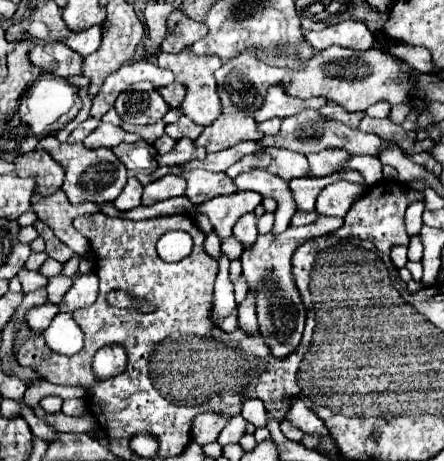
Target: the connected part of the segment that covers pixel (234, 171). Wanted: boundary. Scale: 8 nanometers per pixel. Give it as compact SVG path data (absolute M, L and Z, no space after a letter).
M266 148L262 152L244 156L240 162L236 162L234 166L230 166L226 170L226 174L230 178L236 178L242 172L248 170L268 170L284 180L292 180L292 178L304 178L308 172L308 160L306 156L300 156L298 152L288 152L284 148Z

